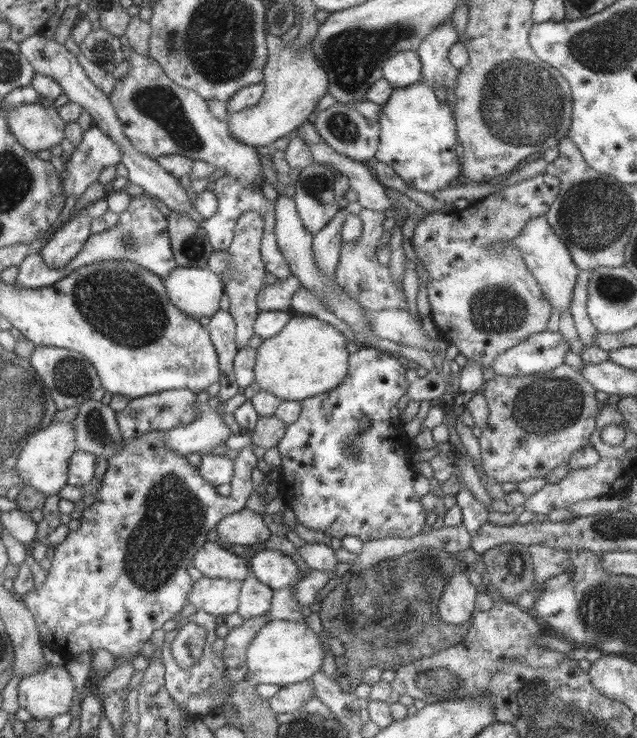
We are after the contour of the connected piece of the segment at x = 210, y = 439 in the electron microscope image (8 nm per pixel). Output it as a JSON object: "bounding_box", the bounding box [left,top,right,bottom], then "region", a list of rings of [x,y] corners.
{"bounding_box":[163,407,231,456],"region":[[[203,407],[199,417],[185,426],[177,426],[163,433],[163,444],[179,456],[191,452],[210,453],[212,448],[225,444],[231,434],[219,412],[213,407]]]}

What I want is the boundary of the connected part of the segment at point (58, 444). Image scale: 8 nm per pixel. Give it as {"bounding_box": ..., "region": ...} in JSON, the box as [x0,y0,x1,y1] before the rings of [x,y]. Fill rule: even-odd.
{"bounding_box":[16,421,76,496],"region":[[[52,421],[43,430],[37,430],[17,445],[19,456],[16,459],[16,471],[24,485],[33,486],[46,496],[57,494],[66,484],[68,462],[76,451],[73,424],[67,421]]]}

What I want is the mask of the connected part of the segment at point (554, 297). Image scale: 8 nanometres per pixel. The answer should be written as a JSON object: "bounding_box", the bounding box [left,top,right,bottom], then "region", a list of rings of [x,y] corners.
{"bounding_box":[512,214,579,314],"region":[[[545,214],[527,220],[525,226],[521,228],[521,232],[512,239],[512,242],[514,247],[518,248],[526,268],[529,269],[533,278],[537,280],[537,284],[541,286],[542,295],[547,298],[551,308],[557,310],[559,314],[565,312],[571,302],[571,292],[573,292],[579,269],[574,266],[563,242],[559,240],[557,234],[547,224]]]}

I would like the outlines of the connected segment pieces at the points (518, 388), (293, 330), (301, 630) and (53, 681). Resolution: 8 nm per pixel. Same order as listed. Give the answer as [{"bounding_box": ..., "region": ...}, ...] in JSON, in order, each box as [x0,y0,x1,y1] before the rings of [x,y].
[{"bounding_box":[478,363,599,486],"region":[[[564,363],[546,373],[493,375],[481,389],[489,412],[478,438],[484,474],[501,486],[503,482],[544,477],[555,466],[568,463],[571,452],[587,446],[595,430],[599,412],[595,392]]]},{"bounding_box":[254,314,347,401],"region":[[[304,314],[292,317],[281,330],[261,341],[255,350],[254,381],[259,389],[279,398],[303,401],[336,388],[347,374],[347,339],[331,324]]]},{"bounding_box":[246,620,323,688],"region":[[[285,620],[269,621],[256,632],[247,646],[246,666],[250,681],[254,685],[270,684],[281,688],[308,680],[322,666],[323,650],[319,637],[303,623]]]},{"bounding_box":[17,666,75,718],"region":[[[47,666],[43,672],[19,680],[17,704],[26,710],[31,718],[53,718],[56,714],[69,712],[75,686],[63,666]]]}]

